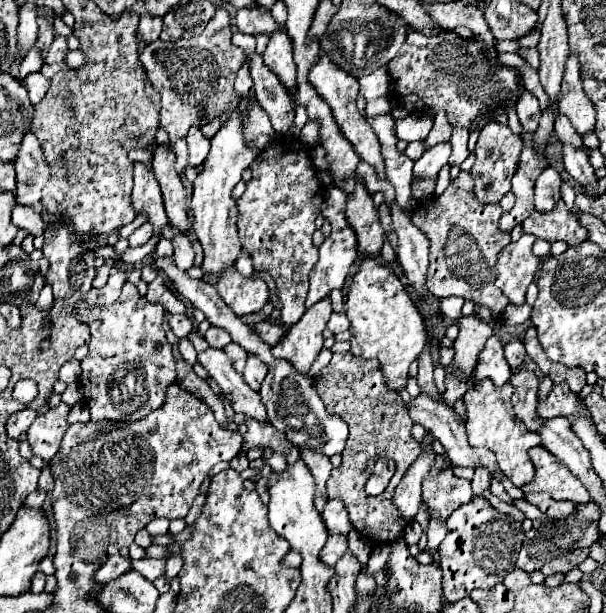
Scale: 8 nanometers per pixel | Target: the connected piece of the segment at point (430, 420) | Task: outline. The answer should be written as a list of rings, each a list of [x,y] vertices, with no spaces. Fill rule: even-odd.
[[[417,396],[415,400],[411,400],[411,406],[409,406],[409,416],[413,418],[413,422],[421,424],[427,432],[431,432],[441,444],[443,448],[447,450],[447,456],[451,460],[453,466],[481,466],[481,468],[487,468],[491,472],[491,478],[493,480],[499,480],[503,482],[503,472],[499,470],[497,462],[495,462],[495,456],[491,452],[487,452],[485,448],[473,448],[467,444],[467,434],[465,434],[465,422],[459,420],[453,412],[453,408],[449,406],[443,406],[443,402],[435,402],[427,396]]]

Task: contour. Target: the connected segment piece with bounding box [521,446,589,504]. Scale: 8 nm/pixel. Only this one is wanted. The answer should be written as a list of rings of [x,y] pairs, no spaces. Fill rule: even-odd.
[[[543,446],[529,450],[529,458],[535,466],[533,482],[525,484],[521,490],[527,492],[549,492],[555,500],[571,500],[575,504],[587,504],[587,488],[563,466],[557,458]]]

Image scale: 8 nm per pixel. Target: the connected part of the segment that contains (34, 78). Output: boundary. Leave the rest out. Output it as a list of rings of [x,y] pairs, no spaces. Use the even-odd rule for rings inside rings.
[[[41,72],[29,74],[29,76],[23,80],[23,84],[25,84],[27,92],[29,92],[31,104],[37,104],[37,102],[43,100],[43,96],[45,96],[45,92],[47,92],[47,88],[49,88],[49,82],[51,82],[51,80],[45,78]]]

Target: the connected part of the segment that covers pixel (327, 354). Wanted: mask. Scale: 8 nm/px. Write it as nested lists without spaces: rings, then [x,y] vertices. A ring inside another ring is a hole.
[[[323,348],[321,352],[319,352],[319,356],[317,356],[317,360],[313,362],[313,366],[311,366],[311,370],[309,370],[309,374],[311,376],[315,376],[317,372],[321,372],[321,368],[327,364],[331,360],[331,350],[327,350],[327,348]]]

